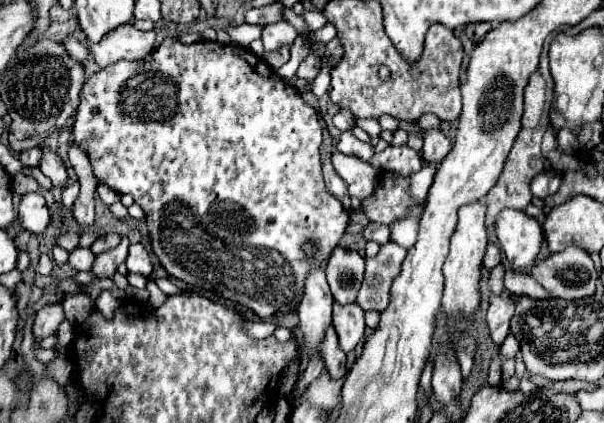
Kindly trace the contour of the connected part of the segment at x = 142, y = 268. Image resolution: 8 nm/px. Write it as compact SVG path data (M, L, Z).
M140 243L138 245L130 245L126 265L128 265L128 271L140 273L144 277L148 277L152 273L152 259L150 259L148 251L144 249L144 245L140 245Z

